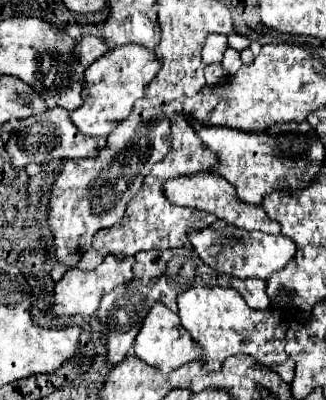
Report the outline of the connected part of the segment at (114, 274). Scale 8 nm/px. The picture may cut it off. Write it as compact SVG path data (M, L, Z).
M105 257L105 261L93 269L93 271L81 271L81 269L69 269L61 281L55 285L55 305L51 309L53 315L93 315L99 307L99 301L105 293L113 291L117 285L129 283L133 277L133 263L135 257Z

